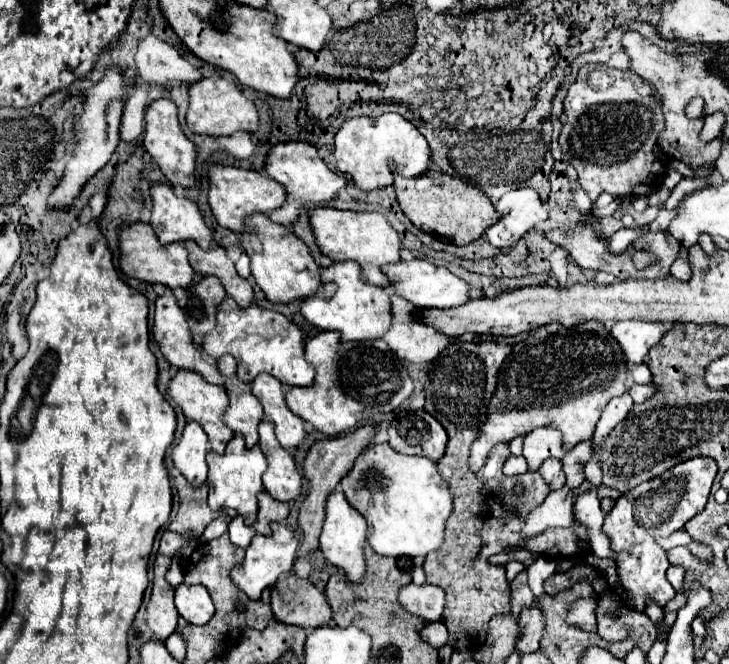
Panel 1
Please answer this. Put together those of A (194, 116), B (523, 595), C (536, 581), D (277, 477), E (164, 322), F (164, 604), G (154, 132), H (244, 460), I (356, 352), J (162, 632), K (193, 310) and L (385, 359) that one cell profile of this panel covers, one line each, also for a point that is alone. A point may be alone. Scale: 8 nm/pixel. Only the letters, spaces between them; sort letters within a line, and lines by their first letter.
A
B
C
D
E
F J
G
H
I L
K

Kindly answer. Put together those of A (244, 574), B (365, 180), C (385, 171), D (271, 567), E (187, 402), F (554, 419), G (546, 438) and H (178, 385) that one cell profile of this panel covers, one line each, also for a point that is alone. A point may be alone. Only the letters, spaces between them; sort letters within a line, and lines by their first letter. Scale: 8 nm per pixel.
A D
B C
E H
F
G

